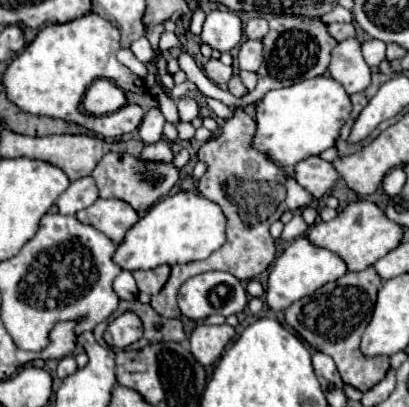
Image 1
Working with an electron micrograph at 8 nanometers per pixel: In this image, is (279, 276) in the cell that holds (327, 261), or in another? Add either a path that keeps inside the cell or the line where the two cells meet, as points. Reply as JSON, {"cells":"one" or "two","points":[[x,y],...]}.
{"cells":"one","points":[[288,273]]}

